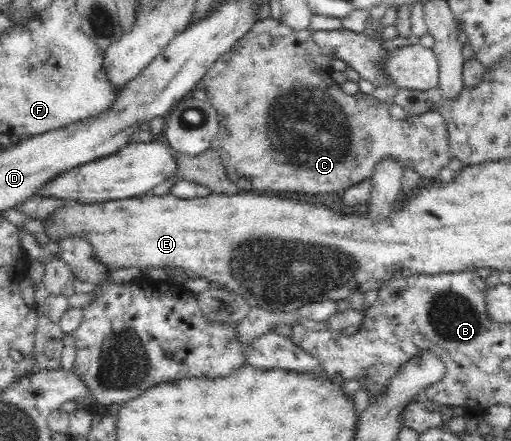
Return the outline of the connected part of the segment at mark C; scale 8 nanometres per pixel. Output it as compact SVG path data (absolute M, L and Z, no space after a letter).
M269 17L260 19L254 23L254 26L228 51L223 57L220 57L208 70L204 76L203 82L206 86L208 100L212 107L216 109L219 120L217 133L213 136L211 148L220 154L225 171L232 179L232 182L242 190L242 192L252 190L252 192L304 192L304 194L322 194L322 192L343 192L344 188L358 184L365 178L371 178L376 164L384 158L391 156L398 162L401 162L405 168L412 168L414 172L420 174L422 181L436 179L438 172L444 168L451 159L450 145L448 145L448 129L444 117L436 108L428 110L422 114L406 117L406 119L394 118L388 111L389 104L385 101L376 99L371 94L358 92L354 95L348 95L342 91L341 86L330 78L330 57L323 53L323 50L316 45L312 38L310 28L296 30L290 28L279 18Z

